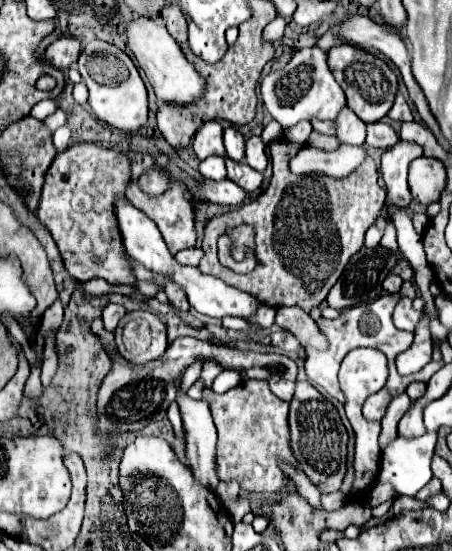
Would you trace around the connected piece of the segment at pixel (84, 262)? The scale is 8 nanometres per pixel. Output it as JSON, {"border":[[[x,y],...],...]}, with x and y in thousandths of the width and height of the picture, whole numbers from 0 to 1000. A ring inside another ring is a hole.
{"border":[[[212,258],[159,261],[142,276],[124,279],[119,294],[111,298],[80,392],[111,417],[133,454],[142,486],[173,512],[190,512],[199,505],[230,505],[243,515],[288,515],[288,519],[301,515],[292,486],[274,468],[279,454],[274,439],[265,439],[265,414],[257,410],[257,385],[252,385],[257,359],[279,359],[283,334],[288,334],[288,290],[274,279],[252,276]]]}

